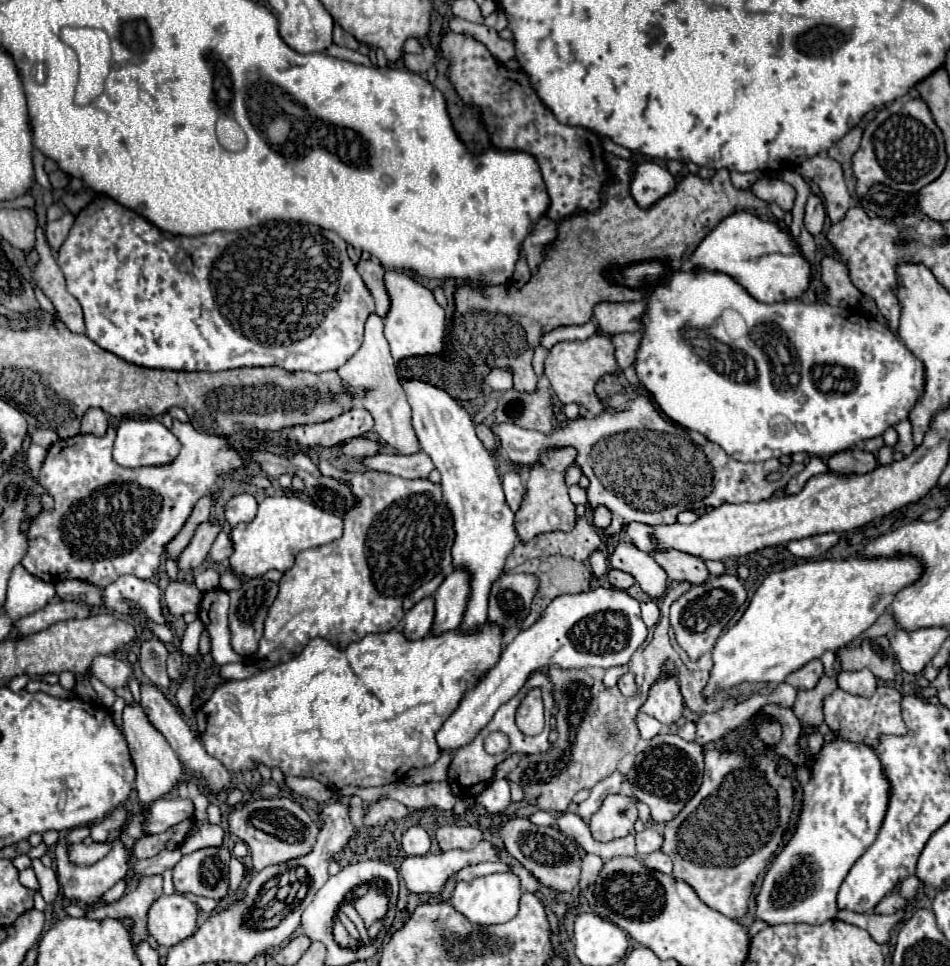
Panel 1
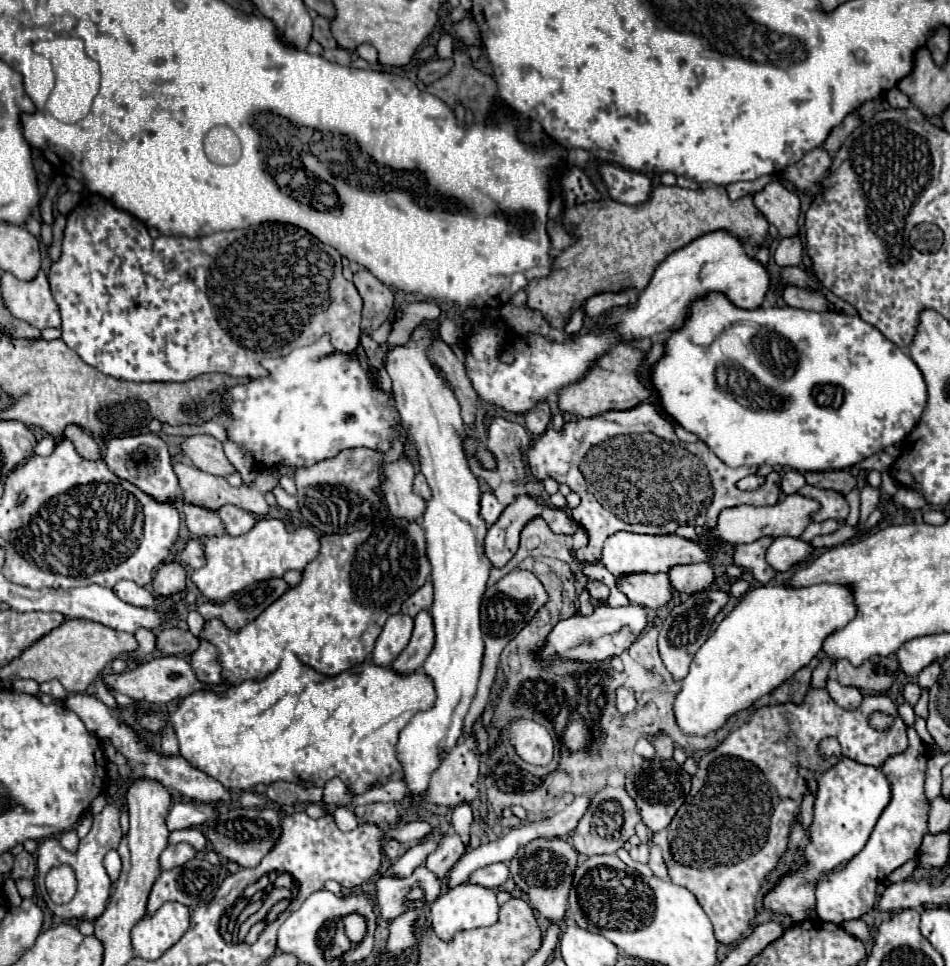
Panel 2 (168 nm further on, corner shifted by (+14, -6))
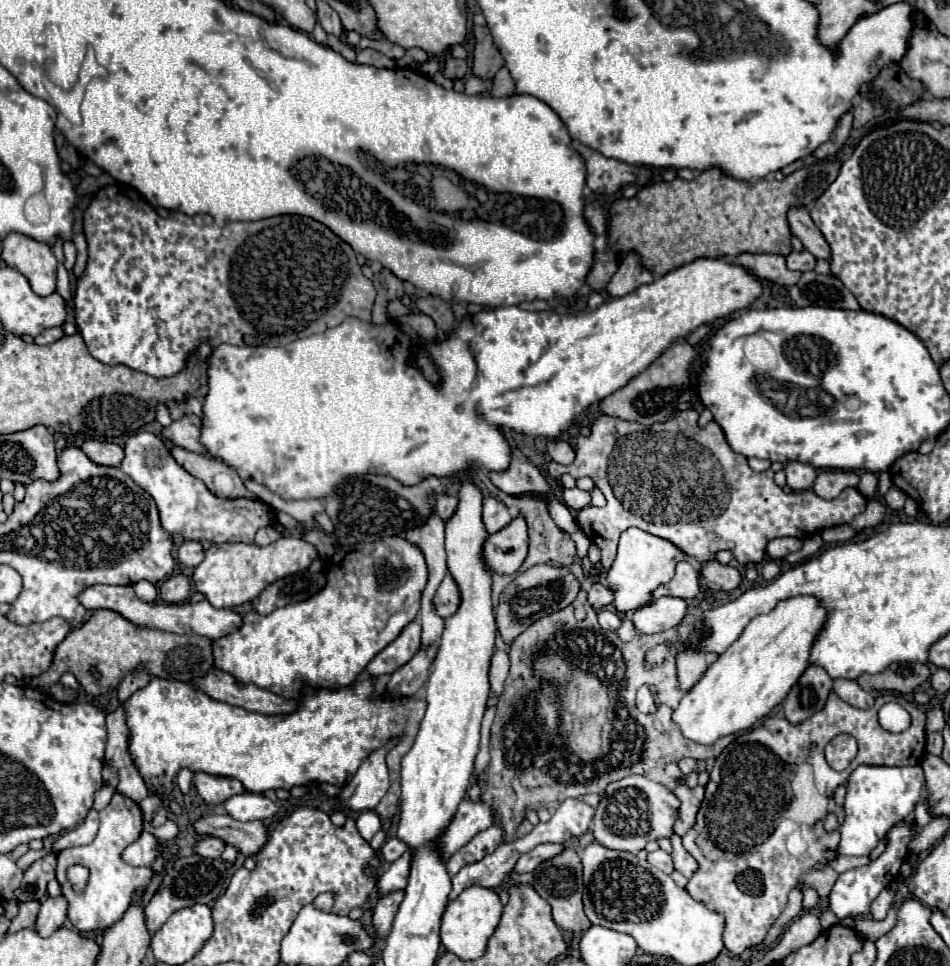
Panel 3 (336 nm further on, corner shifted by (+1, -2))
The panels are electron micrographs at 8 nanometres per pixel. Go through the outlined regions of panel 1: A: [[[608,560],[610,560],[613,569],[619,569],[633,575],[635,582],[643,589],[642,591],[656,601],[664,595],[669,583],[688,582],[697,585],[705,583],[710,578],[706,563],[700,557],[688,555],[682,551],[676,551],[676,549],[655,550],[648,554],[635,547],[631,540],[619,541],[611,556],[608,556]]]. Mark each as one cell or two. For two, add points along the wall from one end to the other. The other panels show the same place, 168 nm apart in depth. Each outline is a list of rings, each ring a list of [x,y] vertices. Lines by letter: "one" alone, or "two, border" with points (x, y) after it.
A: two, border (650, 554), (651, 558), (665, 573), (669, 582)

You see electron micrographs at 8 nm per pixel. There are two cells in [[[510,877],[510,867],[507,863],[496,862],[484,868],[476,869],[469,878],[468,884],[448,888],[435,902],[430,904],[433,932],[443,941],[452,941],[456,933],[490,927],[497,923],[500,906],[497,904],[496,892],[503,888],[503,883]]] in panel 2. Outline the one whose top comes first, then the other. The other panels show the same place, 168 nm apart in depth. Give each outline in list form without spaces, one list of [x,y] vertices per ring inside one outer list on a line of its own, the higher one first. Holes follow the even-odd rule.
[[[496,862],[484,868],[476,869],[469,878],[471,884],[481,885],[492,890],[500,890],[503,883],[510,877],[510,867],[507,863]]]
[[[471,882],[448,888],[439,894],[435,902],[429,905],[431,909],[429,925],[432,926],[437,937],[443,941],[452,941],[452,938],[460,931],[490,927],[498,920],[500,906],[497,904],[496,892],[496,890],[471,884]]]

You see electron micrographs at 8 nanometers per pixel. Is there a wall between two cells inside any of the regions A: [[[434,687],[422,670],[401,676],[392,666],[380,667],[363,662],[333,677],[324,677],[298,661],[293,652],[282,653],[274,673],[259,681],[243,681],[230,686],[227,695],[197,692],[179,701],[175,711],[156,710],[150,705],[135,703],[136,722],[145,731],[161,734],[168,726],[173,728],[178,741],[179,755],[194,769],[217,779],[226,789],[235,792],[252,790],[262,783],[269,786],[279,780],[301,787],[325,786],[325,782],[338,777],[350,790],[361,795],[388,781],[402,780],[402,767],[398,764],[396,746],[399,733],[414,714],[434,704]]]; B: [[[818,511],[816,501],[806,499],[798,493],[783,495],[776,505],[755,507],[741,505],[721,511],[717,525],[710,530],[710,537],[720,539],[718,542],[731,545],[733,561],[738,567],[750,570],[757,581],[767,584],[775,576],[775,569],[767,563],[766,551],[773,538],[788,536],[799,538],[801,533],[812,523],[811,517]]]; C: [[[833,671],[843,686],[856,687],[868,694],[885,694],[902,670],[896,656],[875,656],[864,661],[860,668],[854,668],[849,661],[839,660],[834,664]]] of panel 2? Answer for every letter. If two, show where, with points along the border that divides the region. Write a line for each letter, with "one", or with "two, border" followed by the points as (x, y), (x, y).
A: one
B: two, border (772, 538), (769, 535), (763, 535), (746, 543), (733, 543), (731, 545)
C: one

